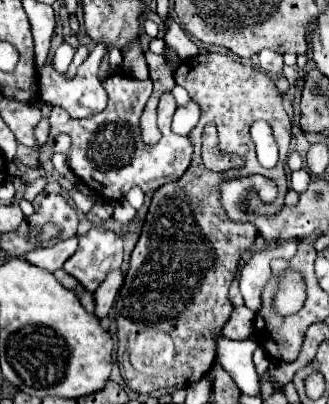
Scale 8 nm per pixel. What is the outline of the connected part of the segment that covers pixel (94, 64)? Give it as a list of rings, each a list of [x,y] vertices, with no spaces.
[[[97,44],[95,50],[91,52],[89,60],[83,62],[83,70],[79,66],[77,68],[77,74],[73,78],[69,78],[67,74],[55,72],[53,62],[47,60],[41,66],[41,74],[39,74],[39,94],[41,94],[41,98],[45,102],[51,102],[55,106],[65,108],[71,118],[79,118],[81,120],[81,118],[91,118],[91,116],[99,114],[107,106],[107,92],[103,90],[101,80],[99,80],[99,64],[101,64],[105,52],[107,52],[107,48],[103,44]]]

